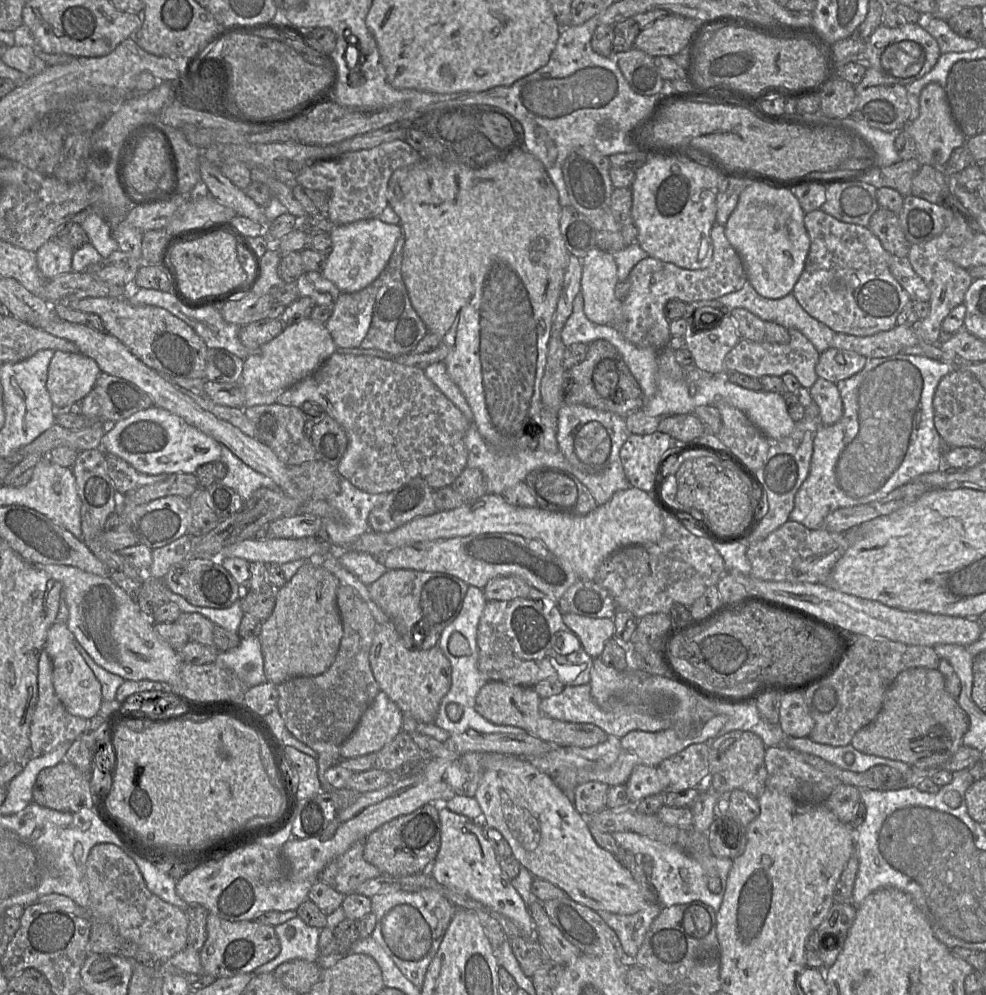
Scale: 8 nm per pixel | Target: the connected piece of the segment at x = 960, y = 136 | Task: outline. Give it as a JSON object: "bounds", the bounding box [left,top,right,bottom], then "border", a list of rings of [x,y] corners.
{"bounds":[902,82,968,169],"border":[[[936,82],[927,84],[919,97],[919,115],[902,129],[910,134],[916,143],[921,164],[930,164],[942,169],[956,148],[968,139],[955,122],[947,99],[945,88]]]}

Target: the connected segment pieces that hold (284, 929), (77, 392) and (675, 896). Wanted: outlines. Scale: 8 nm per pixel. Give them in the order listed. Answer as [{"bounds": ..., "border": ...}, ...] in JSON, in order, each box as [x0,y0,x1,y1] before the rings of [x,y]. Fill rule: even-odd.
[{"bounds":[253,916,321,976],"border":[[[299,916],[274,927],[280,942],[280,953],[254,970],[253,976],[272,973],[280,964],[292,960],[317,962],[321,929],[307,925]]]},{"bounds":[47,351,101,410],"border":[[[55,351],[48,367],[47,390],[56,410],[64,410],[82,401],[95,387],[101,371],[96,362],[81,353]]]},{"bounds":[611,831,733,912],"border":[[[618,831],[611,835],[618,846],[624,850],[634,855],[643,854],[652,858],[652,873],[648,880],[656,893],[657,901],[655,903],[661,907],[670,907],[700,901],[712,907],[715,912],[719,910],[728,874],[733,863],[731,859],[717,858],[713,855],[694,859],[675,846],[664,844],[629,831]],[[715,874],[720,879],[720,891],[717,893],[711,892],[707,885],[708,877]]]}]

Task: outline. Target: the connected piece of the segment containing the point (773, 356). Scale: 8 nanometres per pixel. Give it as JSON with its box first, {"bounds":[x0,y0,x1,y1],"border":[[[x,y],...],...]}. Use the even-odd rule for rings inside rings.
{"bounds":[724,329,820,389],"border":[[[788,329],[788,333],[790,341],[786,344],[740,339],[724,358],[725,371],[737,371],[758,379],[767,375],[781,377],[789,373],[798,379],[802,387],[809,389],[818,379],[815,366],[820,353],[800,331]]]}

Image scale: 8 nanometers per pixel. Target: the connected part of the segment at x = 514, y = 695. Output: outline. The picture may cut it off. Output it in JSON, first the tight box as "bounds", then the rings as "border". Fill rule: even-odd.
{"bounds":[475,682,608,748],"border":[[[488,682],[476,696],[475,709],[493,724],[519,727],[538,739],[555,743],[560,747],[588,748],[603,743],[607,739],[608,735],[593,724],[563,722],[547,717],[539,709],[541,700],[534,687]]]}

